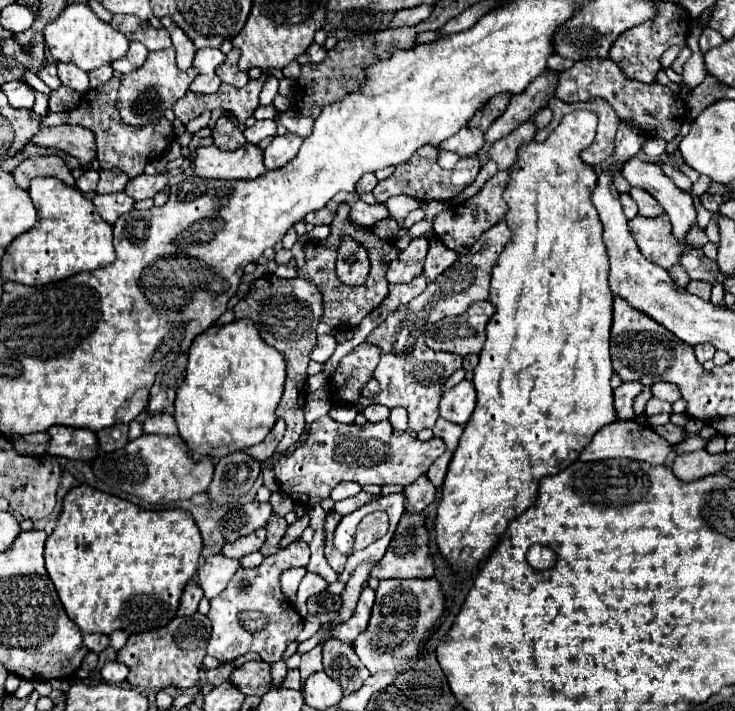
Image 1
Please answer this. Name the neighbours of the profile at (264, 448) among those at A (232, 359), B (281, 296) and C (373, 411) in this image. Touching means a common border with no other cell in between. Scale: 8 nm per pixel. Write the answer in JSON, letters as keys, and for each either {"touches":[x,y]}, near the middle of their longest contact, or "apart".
{"A":{"touches":[264,438]},"B":{"touches":[283,434]},"C":"apart"}

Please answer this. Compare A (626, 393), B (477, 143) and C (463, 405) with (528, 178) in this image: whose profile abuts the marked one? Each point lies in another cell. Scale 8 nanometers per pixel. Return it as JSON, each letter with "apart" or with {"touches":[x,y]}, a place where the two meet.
{"A":{"touches":[614,405]},"B":"apart","C":{"touches":[475,403]}}

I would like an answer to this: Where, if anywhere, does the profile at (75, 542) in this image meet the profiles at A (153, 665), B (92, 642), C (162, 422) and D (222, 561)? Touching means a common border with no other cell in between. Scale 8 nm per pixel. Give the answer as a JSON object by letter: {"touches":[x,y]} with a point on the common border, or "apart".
{"A":{"touches":[154,629]},"B":{"touches":[96,632]},"C":"apart","D":{"touches":[198,567]}}

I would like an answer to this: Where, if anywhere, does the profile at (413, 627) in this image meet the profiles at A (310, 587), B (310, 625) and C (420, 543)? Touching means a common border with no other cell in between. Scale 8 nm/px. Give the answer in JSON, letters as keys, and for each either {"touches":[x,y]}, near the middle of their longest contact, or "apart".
{"A":"apart","B":"apart","C":{"touches":[407,578]}}

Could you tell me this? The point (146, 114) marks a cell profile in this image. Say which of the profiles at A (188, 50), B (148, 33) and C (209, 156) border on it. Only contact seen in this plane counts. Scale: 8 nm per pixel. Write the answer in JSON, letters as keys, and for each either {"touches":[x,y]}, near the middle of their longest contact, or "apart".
{"A":{"touches":[176,62]},"B":{"touches":[159,49]},"C":"apart"}

